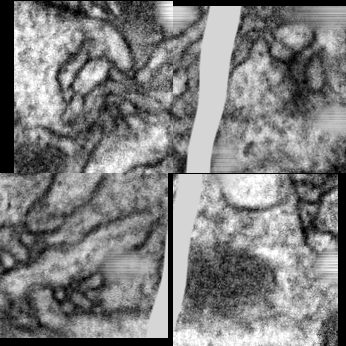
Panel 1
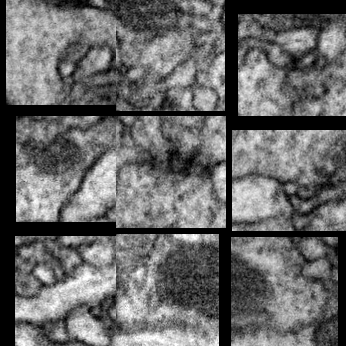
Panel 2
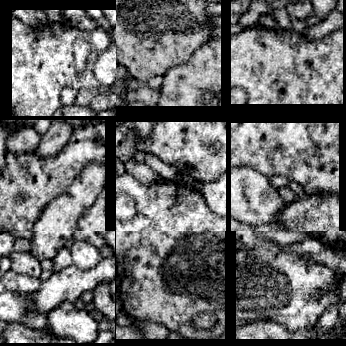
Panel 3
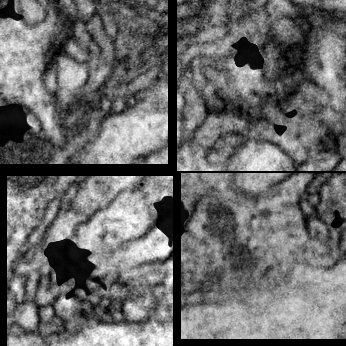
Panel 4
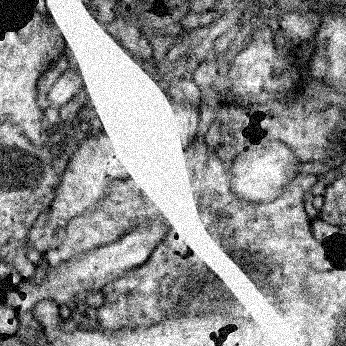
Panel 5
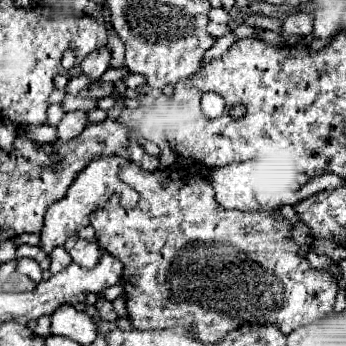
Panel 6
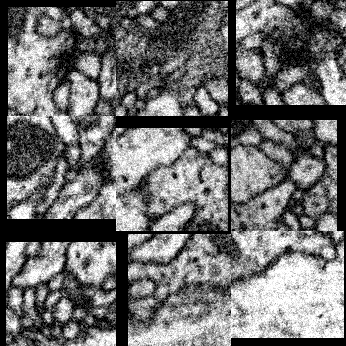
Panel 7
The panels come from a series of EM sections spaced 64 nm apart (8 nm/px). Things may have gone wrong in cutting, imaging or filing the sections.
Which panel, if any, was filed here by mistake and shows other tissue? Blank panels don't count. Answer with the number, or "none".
none

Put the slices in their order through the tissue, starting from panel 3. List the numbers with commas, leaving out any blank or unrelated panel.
3, 6, 2, 1, 5, 4, 7

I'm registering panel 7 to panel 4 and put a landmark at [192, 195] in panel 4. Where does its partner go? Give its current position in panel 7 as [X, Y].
[182, 215]

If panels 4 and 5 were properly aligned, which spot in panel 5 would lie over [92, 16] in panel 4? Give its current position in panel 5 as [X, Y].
[113, 17]

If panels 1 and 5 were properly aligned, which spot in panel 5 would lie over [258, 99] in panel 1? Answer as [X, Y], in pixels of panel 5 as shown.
[260, 87]

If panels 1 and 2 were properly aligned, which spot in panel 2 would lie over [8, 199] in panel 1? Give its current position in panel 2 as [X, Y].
[38, 199]

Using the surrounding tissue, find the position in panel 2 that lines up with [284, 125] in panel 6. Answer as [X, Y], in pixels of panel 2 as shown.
[285, 140]

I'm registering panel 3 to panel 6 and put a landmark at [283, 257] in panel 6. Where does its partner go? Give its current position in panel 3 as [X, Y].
[288, 250]

